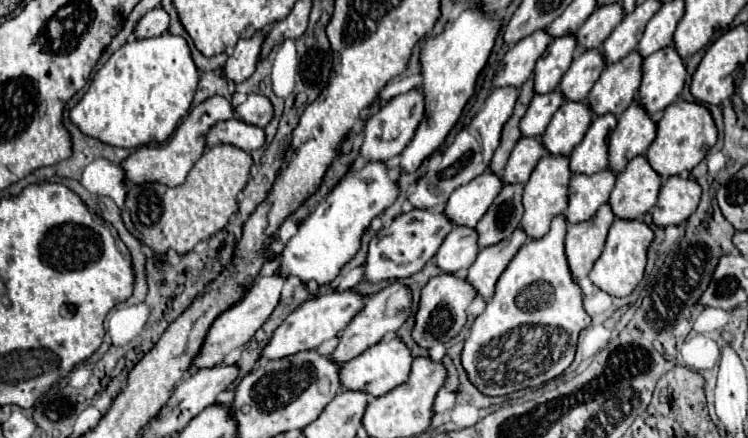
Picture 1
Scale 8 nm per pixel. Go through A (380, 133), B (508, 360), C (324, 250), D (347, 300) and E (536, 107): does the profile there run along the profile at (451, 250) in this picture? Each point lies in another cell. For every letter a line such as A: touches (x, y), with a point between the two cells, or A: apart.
A: apart
B: apart
C: apart
D: apart
E: apart

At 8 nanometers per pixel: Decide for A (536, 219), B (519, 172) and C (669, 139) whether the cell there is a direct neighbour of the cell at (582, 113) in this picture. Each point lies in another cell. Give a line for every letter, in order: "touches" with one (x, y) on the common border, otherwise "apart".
A: touches (557, 153)
B: touches (543, 145)
C: apart

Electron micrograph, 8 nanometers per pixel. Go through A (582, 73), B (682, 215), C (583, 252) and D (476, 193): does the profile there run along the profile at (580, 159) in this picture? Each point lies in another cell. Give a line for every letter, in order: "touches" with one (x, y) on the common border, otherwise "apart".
A: apart
B: apart
C: apart
D: apart

